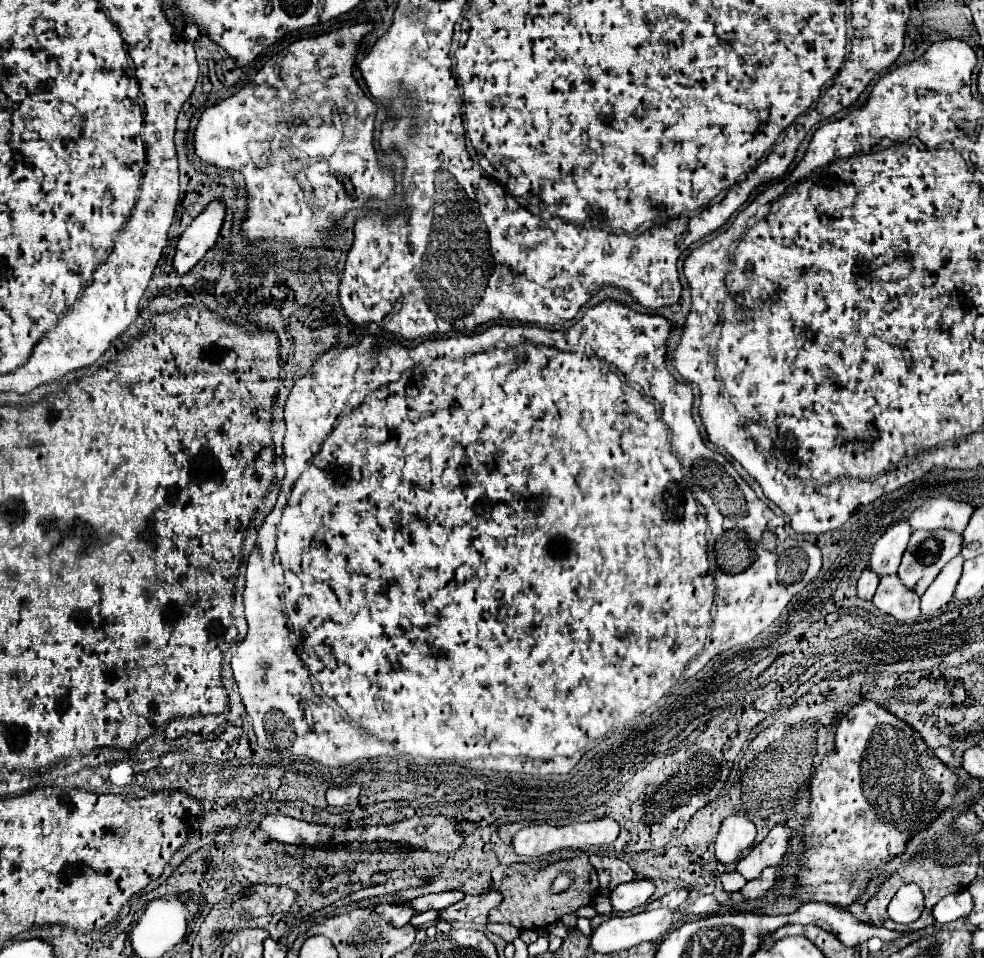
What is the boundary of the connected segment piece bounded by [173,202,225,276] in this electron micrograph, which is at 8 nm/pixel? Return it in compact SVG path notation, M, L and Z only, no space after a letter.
M213 202L181 234L173 256L173 270L177 276L187 274L205 256L205 252L213 248L223 218L225 218L225 206L221 202Z

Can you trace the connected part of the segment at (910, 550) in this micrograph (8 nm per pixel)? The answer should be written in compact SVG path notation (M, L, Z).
M949 530L913 532L897 572L899 580L921 596L943 566L961 552L961 538L961 534Z

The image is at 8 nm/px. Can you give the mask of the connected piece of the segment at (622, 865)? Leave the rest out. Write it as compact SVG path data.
M611 860L609 868L605 868L605 870L609 870L609 874L611 874L611 882L609 882L611 888L615 888L621 882L629 882L629 880L635 878L631 866L627 862L623 862L623 860Z

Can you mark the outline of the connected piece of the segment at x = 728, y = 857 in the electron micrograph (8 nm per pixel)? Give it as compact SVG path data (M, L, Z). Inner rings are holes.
M729 816L723 820L715 840L715 856L721 864L735 864L751 848L757 836L755 824L745 816Z

